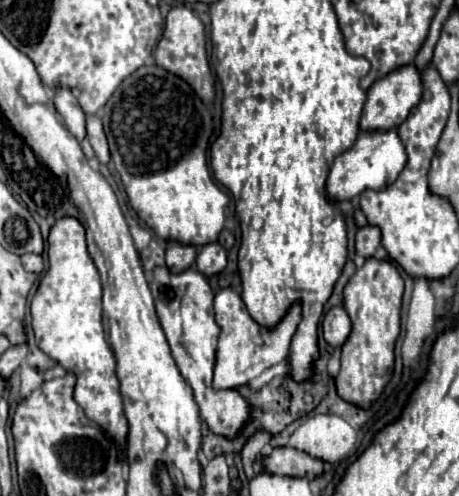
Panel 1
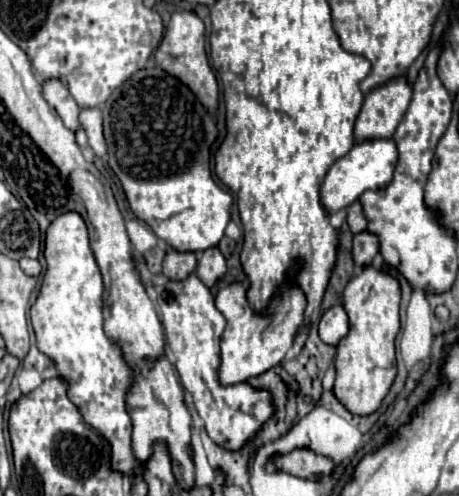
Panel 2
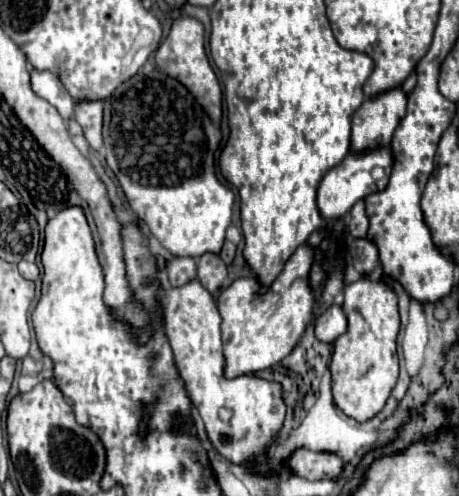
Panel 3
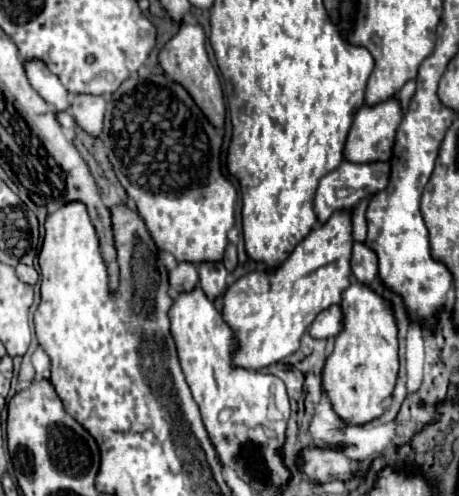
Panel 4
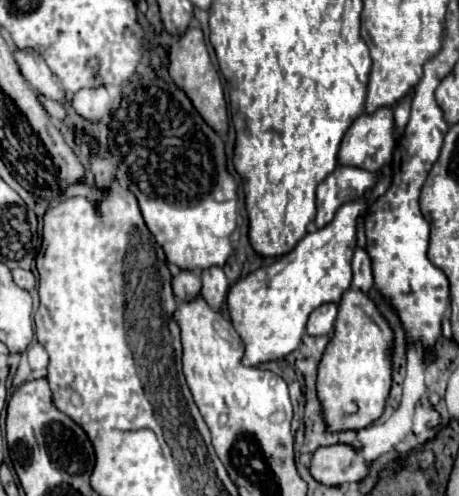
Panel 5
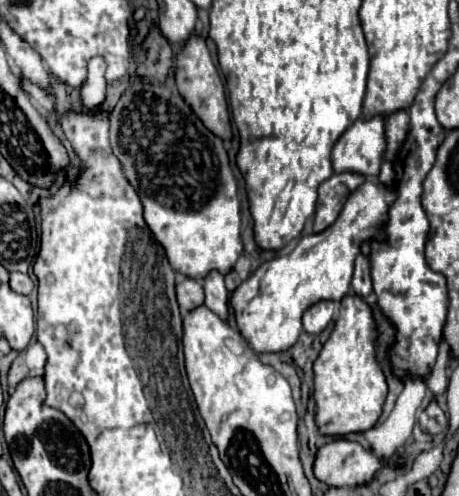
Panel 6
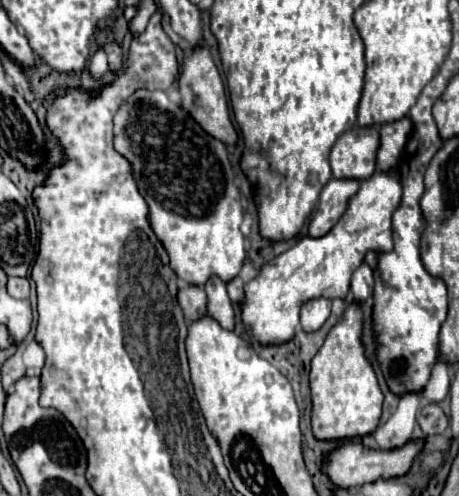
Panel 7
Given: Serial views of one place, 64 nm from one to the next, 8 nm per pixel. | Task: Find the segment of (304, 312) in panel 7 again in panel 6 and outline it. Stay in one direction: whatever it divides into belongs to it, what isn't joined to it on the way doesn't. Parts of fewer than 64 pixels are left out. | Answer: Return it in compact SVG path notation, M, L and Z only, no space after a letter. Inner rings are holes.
M324 300L304 312L302 326L308 334L316 334L316 332L322 332L332 322L332 318L334 318L334 302Z

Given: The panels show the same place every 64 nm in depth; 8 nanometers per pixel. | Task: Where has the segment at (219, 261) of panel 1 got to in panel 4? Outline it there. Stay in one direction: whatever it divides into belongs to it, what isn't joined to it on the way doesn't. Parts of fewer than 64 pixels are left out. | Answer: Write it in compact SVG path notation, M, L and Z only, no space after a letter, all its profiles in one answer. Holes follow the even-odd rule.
M202 262L202 264L198 264L198 276L200 276L200 288L206 292L206 296L210 300L224 294L228 270L224 268L222 262Z

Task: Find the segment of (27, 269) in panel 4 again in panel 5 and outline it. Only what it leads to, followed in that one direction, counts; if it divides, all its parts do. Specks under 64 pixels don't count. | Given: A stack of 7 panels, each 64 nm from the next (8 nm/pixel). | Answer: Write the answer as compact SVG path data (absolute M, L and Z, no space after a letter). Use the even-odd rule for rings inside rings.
M14 268L12 270L12 276L14 276L14 282L26 290L34 290L36 286L36 278L30 270L22 270L22 268Z

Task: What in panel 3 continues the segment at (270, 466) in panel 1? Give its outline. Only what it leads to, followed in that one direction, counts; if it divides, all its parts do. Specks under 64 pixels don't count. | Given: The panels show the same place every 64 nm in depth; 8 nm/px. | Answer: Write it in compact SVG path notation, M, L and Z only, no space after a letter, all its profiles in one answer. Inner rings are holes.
M306 448L294 450L294 456L288 460L292 472L308 480L334 480L342 472L344 462L328 452L312 452Z

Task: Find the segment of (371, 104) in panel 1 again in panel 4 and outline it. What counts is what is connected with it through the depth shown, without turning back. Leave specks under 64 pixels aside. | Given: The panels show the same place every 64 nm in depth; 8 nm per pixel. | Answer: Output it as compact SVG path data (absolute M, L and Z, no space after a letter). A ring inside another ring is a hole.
M396 96L368 106L364 104L360 108L360 112L356 112L350 134L346 138L346 146L344 146L344 158L352 160L352 162L372 162L372 160L390 160L392 154L392 144L394 144L394 132L398 128L398 124L402 122L402 108L400 108L400 100Z

